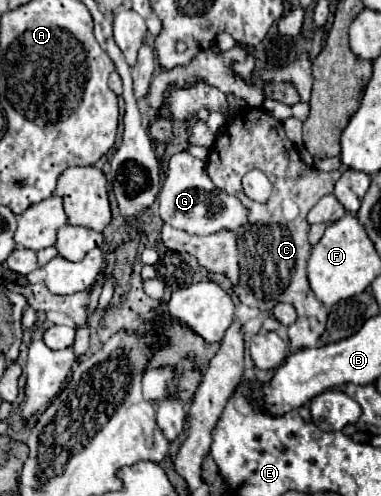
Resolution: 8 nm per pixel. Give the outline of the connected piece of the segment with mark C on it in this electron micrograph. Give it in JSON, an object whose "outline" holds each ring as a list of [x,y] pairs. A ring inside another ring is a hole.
{"outline":[[[259,107],[247,109],[247,113],[237,113],[223,125],[217,141],[211,145],[205,171],[219,189],[243,201],[243,205],[249,209],[249,223],[239,231],[225,231],[209,237],[187,235],[185,231],[177,231],[169,225],[163,225],[163,245],[167,249],[197,257],[197,261],[207,271],[227,275],[233,283],[235,295],[241,299],[241,303],[249,307],[269,311],[281,301],[291,303],[297,311],[297,321],[287,329],[291,349],[313,347],[325,331],[325,321],[329,312],[313,295],[305,273],[305,265],[311,255],[311,243],[307,239],[307,213],[323,195],[333,193],[333,187],[341,177],[341,171],[311,171],[301,161],[295,145],[287,141],[283,123]],[[251,169],[265,171],[265,175],[273,183],[273,195],[263,205],[251,201],[243,193],[241,179]]]}

